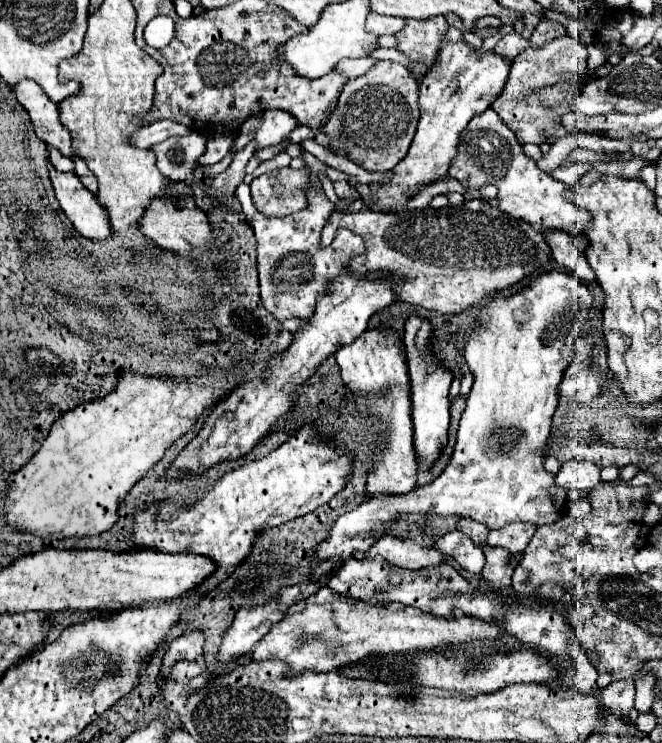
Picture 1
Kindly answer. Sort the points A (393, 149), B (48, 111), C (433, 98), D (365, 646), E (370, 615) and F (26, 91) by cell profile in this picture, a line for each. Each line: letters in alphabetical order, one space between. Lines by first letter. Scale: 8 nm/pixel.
A
B F
C
D E

